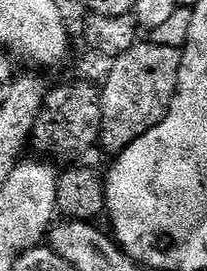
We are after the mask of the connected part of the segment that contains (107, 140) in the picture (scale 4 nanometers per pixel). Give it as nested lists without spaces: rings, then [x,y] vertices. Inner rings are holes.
[[[139,41],[131,49],[112,60],[113,68],[109,71],[105,83],[101,87],[101,104],[103,105],[103,125],[101,126],[100,150],[110,151],[110,156],[121,154],[127,145],[139,141],[143,133],[155,129],[167,117],[171,109],[171,101],[179,85],[179,69],[181,68],[182,52],[176,47],[155,45],[151,41]]]

